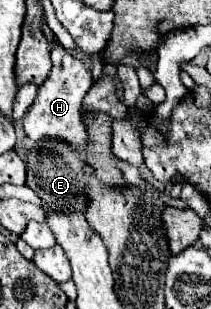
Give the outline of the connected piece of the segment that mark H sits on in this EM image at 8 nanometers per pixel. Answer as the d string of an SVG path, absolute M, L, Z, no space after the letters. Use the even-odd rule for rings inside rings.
M43 17L42 31L52 46L52 64L54 66L50 70L48 80L40 86L40 92L38 92L30 112L24 118L24 132L36 144L42 144L44 140L56 140L62 144L68 144L74 150L80 150L82 154L90 154L88 153L88 134L84 130L80 110L82 110L82 98L86 96L86 92L90 90L90 86L94 82L92 74L80 60L72 58L64 50L64 46L56 40L56 36L46 24L45 17Z

